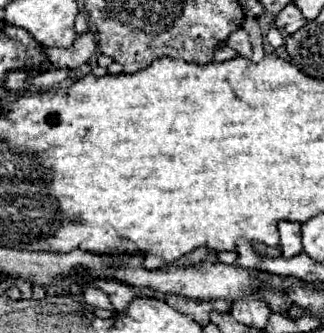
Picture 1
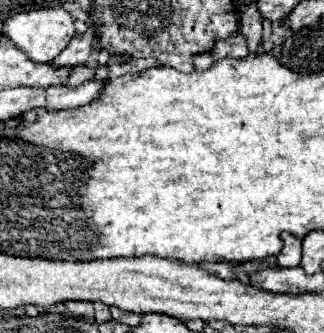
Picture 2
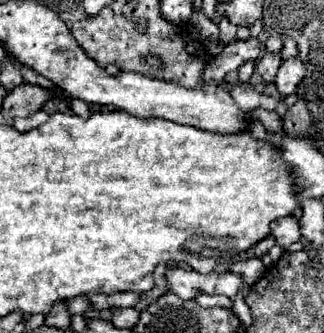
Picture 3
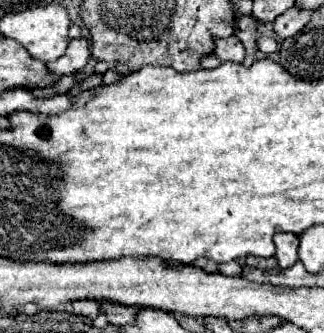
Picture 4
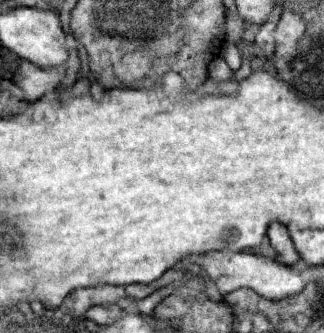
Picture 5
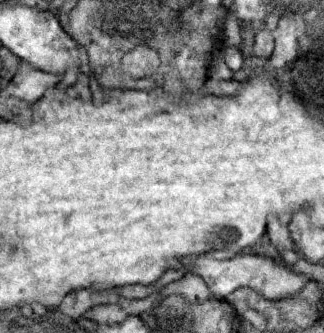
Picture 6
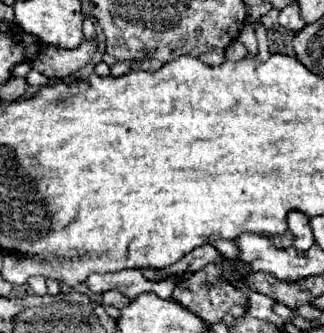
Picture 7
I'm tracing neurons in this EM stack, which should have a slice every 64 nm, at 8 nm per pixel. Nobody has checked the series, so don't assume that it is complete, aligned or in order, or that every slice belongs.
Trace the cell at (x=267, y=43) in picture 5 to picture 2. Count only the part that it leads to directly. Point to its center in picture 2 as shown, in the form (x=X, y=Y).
(x=310, y=10)

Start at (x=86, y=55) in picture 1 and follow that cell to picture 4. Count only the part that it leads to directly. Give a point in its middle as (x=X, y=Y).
(x=77, y=56)

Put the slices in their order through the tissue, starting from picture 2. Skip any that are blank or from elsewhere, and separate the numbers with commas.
2, 4, 1, 7, 5, 6, 3

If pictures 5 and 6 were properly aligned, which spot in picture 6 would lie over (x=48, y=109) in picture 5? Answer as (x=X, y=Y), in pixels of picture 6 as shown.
(x=48, y=109)

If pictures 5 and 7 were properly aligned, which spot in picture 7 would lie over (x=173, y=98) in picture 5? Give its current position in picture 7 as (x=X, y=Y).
(x=191, y=83)

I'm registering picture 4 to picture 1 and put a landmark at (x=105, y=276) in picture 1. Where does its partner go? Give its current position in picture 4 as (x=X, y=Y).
(x=99, y=288)

